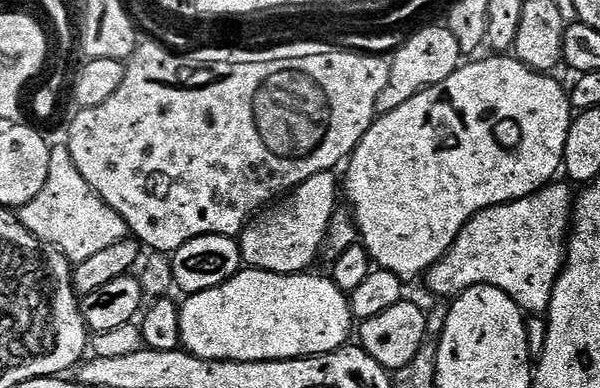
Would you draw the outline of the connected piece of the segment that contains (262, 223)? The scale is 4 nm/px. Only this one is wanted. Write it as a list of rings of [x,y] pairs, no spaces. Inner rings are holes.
[[[334,172],[313,175],[305,183],[290,190],[273,206],[258,214],[240,234],[240,253],[244,264],[270,273],[301,273],[312,268],[320,256],[326,229],[337,208],[335,196],[340,196],[341,185],[335,182]]]

